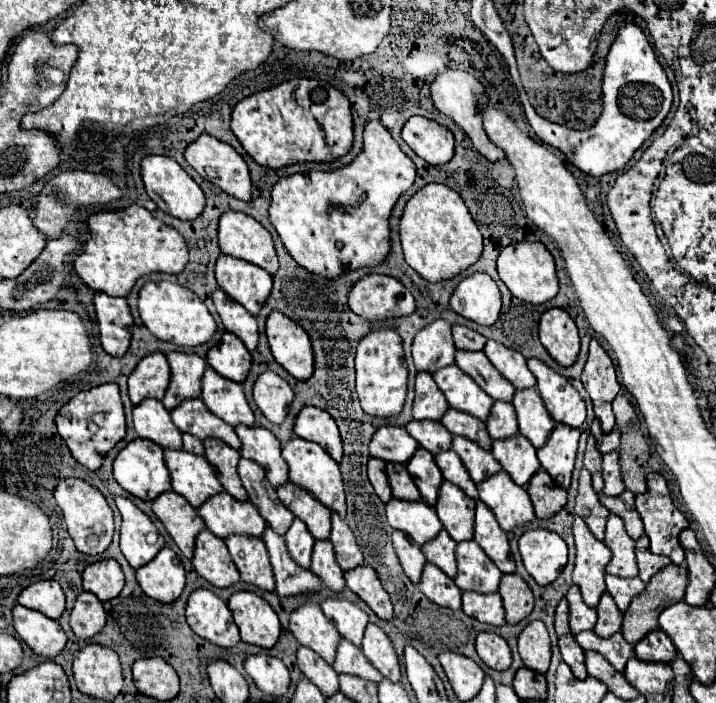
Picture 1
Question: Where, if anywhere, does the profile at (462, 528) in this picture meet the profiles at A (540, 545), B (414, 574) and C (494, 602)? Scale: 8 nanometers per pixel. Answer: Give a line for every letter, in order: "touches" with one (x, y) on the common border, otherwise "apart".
A: apart
B: apart
C: apart

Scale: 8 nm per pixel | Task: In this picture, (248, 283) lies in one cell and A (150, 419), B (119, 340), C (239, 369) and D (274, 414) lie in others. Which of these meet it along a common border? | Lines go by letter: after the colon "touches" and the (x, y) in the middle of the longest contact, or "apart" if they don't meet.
A: apart
B: apart
C: apart
D: apart

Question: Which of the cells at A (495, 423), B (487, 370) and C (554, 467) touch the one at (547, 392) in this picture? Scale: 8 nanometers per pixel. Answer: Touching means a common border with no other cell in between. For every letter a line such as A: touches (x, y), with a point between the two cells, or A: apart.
A: apart
B: apart
C: touches (567, 425)

